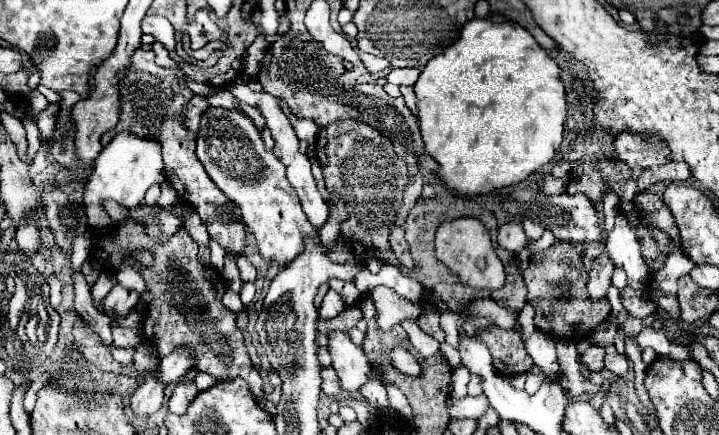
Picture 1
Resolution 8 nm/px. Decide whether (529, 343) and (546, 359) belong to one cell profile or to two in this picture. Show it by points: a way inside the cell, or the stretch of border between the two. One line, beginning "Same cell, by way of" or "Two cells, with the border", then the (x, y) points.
Same cell, by way of (538, 352)

